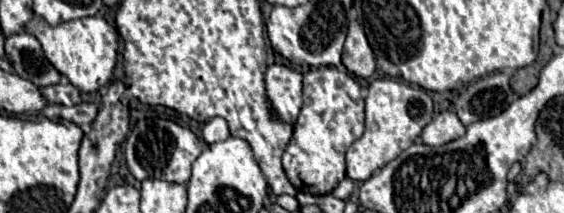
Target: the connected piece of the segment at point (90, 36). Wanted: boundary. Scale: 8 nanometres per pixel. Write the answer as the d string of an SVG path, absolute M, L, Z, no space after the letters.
M34 16L26 24L26 32L30 32L32 36L38 38L48 62L62 76L66 76L80 92L94 94L102 86L112 82L116 54L118 54L118 32L104 18L88 16L88 18L62 22L58 26L50 26L48 22L42 22L42 18Z

